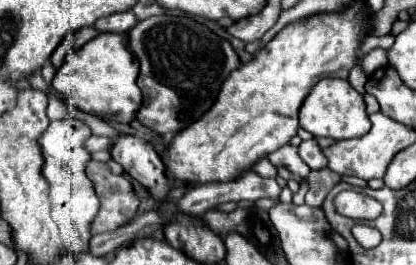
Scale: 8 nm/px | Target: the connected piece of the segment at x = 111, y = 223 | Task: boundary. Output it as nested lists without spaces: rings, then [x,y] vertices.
[[[91,160],[87,172],[101,202],[99,214],[91,224],[91,234],[111,232],[129,224],[139,208],[139,198],[135,196],[131,182],[125,176],[113,174],[105,162]]]

